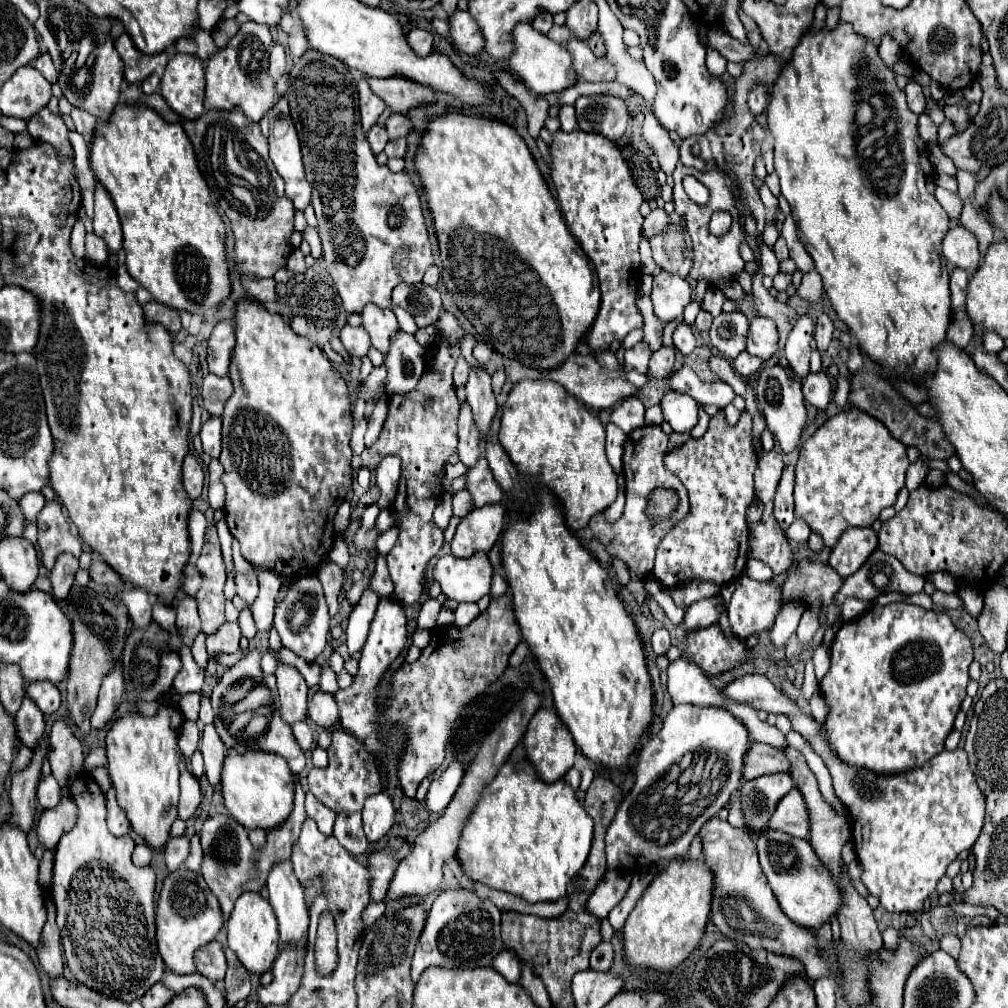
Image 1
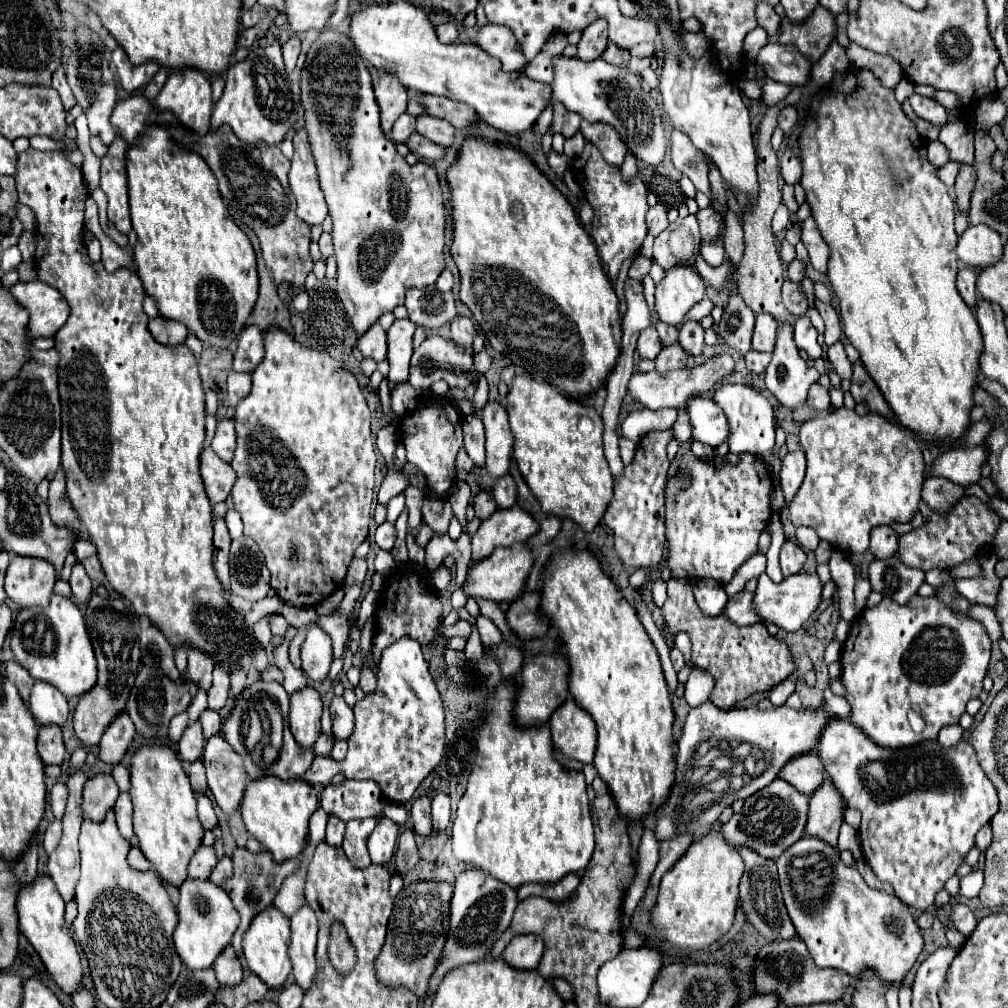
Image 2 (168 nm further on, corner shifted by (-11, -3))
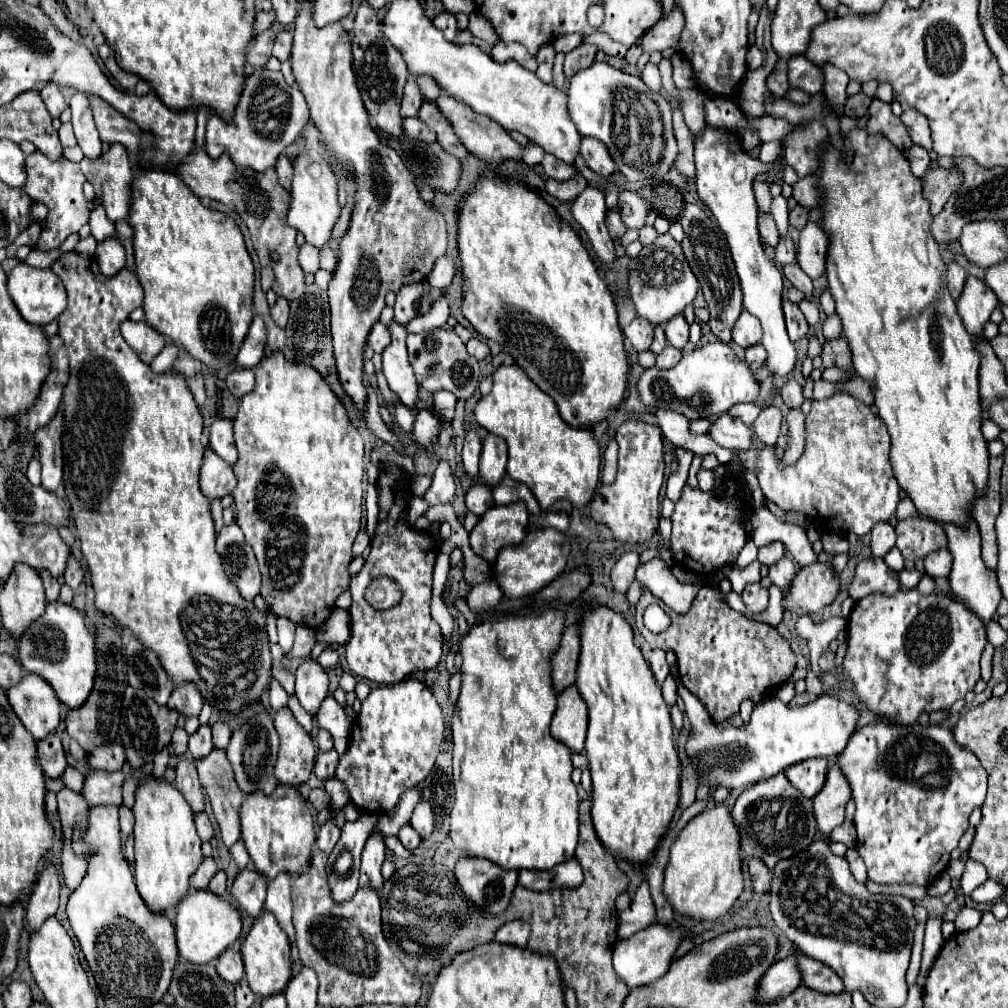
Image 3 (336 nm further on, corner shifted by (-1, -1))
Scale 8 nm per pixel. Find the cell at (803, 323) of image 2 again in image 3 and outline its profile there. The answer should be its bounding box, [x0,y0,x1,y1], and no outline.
[783,298,807,342]

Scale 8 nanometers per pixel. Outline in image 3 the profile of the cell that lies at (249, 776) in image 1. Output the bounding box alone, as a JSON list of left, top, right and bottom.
[241,786,315,880]

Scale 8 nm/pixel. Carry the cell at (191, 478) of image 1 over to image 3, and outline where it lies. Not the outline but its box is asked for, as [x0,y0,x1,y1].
[201,450,237,498]

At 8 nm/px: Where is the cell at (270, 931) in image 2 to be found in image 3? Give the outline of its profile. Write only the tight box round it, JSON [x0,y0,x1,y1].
[241,912,293,998]

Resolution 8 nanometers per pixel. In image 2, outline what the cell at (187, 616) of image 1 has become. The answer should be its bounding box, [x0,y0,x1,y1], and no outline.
[187,646,215,690]

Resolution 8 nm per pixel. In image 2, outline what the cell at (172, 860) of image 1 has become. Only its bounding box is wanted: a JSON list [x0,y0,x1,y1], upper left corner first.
[187,846,217,880]

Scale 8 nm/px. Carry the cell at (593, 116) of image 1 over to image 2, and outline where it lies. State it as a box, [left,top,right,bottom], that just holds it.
[581,122,627,166]

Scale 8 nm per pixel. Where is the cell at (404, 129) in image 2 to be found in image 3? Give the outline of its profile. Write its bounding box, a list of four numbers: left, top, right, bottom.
[401,76,423,116]

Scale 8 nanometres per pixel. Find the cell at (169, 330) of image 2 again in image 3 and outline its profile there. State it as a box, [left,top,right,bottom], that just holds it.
[121,320,165,364]

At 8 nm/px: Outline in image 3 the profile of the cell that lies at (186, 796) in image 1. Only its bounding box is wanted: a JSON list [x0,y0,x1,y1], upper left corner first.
[195,812,215,842]

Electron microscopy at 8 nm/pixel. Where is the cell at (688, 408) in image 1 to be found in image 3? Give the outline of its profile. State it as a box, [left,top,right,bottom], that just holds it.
[709,414,753,452]

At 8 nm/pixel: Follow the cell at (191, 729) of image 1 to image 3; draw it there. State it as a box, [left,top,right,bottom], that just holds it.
[171,728,189,756]

